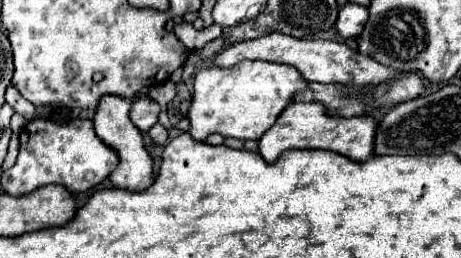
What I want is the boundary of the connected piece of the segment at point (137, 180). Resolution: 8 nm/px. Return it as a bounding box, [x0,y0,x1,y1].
[94,95,152,191]

